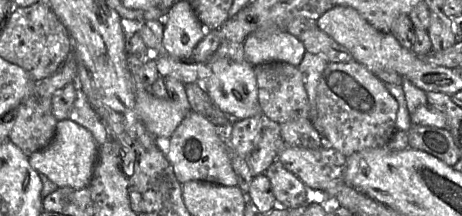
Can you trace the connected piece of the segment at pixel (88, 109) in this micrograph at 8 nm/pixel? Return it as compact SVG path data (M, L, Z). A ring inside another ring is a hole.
M78 75L72 84L76 87L77 96L69 118L89 130L99 146L109 139L109 131L82 90Z

